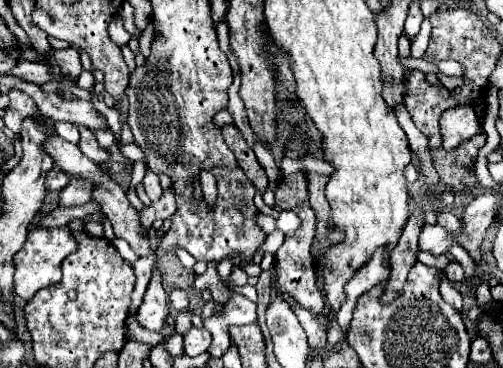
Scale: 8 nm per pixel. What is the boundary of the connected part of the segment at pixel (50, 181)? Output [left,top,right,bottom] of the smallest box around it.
[44,169,68,191]

